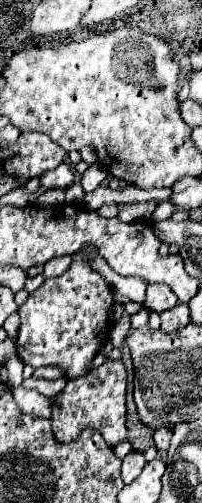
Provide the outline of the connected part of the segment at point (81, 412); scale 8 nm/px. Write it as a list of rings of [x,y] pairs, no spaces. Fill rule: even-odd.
[[[107,360],[93,369],[91,375],[75,381],[67,381],[65,389],[53,399],[51,427],[55,439],[61,443],[75,441],[83,429],[97,429],[103,439],[113,447],[125,439],[125,381],[127,371],[121,360]]]

